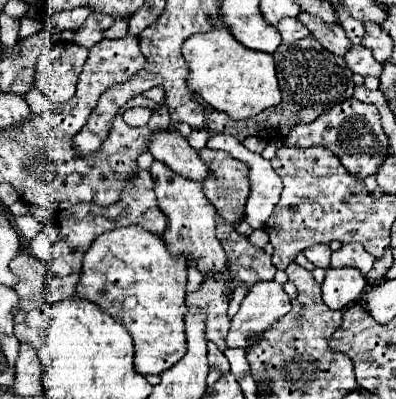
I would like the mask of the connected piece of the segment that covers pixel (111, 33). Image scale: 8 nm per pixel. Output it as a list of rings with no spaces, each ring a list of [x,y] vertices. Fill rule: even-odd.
[[[117,19],[117,23],[113,23],[113,25],[105,31],[105,37],[107,37],[107,39],[117,39],[117,37],[123,37],[127,31],[129,31],[127,21],[125,21],[125,19]]]

